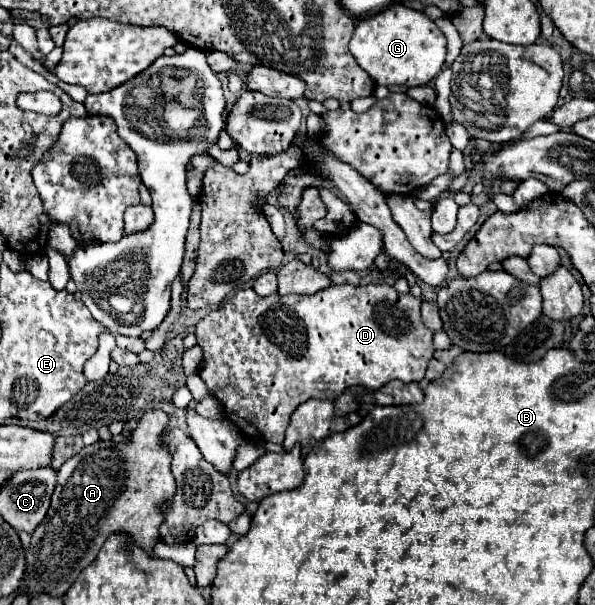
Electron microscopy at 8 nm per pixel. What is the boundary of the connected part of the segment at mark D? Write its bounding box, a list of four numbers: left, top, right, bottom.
[197,284,435,444]

